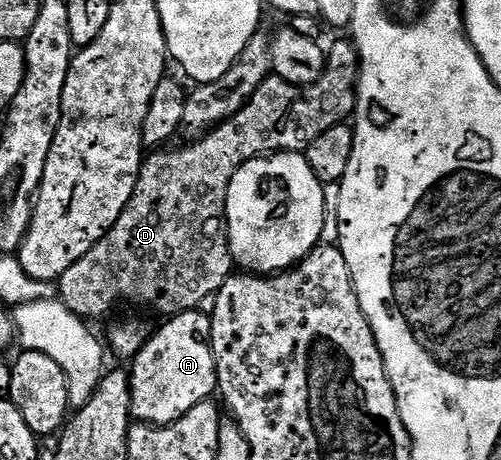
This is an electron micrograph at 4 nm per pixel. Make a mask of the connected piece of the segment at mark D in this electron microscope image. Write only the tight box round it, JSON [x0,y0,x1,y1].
[58,38,360,321]

